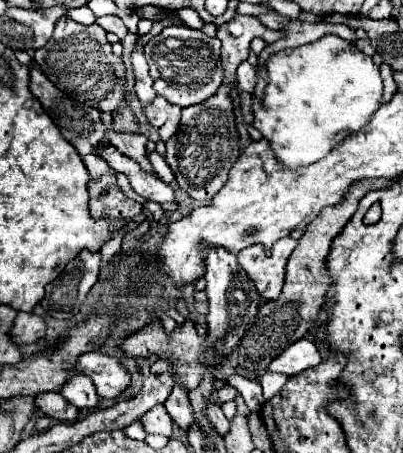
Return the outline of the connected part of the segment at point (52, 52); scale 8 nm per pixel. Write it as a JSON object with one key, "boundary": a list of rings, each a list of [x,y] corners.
{"boundary":[[[61,17],[55,25],[55,33],[45,47],[35,51],[35,61],[45,77],[61,91],[73,97],[83,105],[91,105],[101,113],[113,113],[125,101],[125,65],[119,61],[113,51],[111,43],[107,41],[107,31],[93,23],[89,27]]]}

